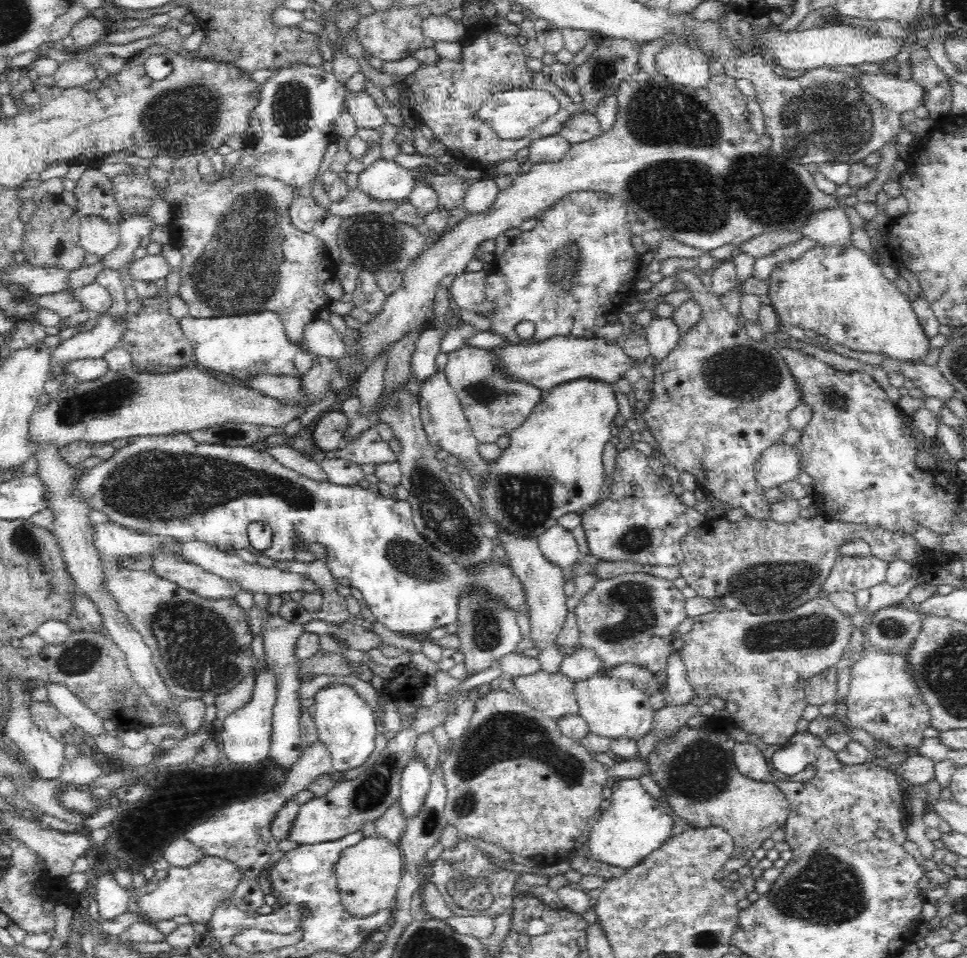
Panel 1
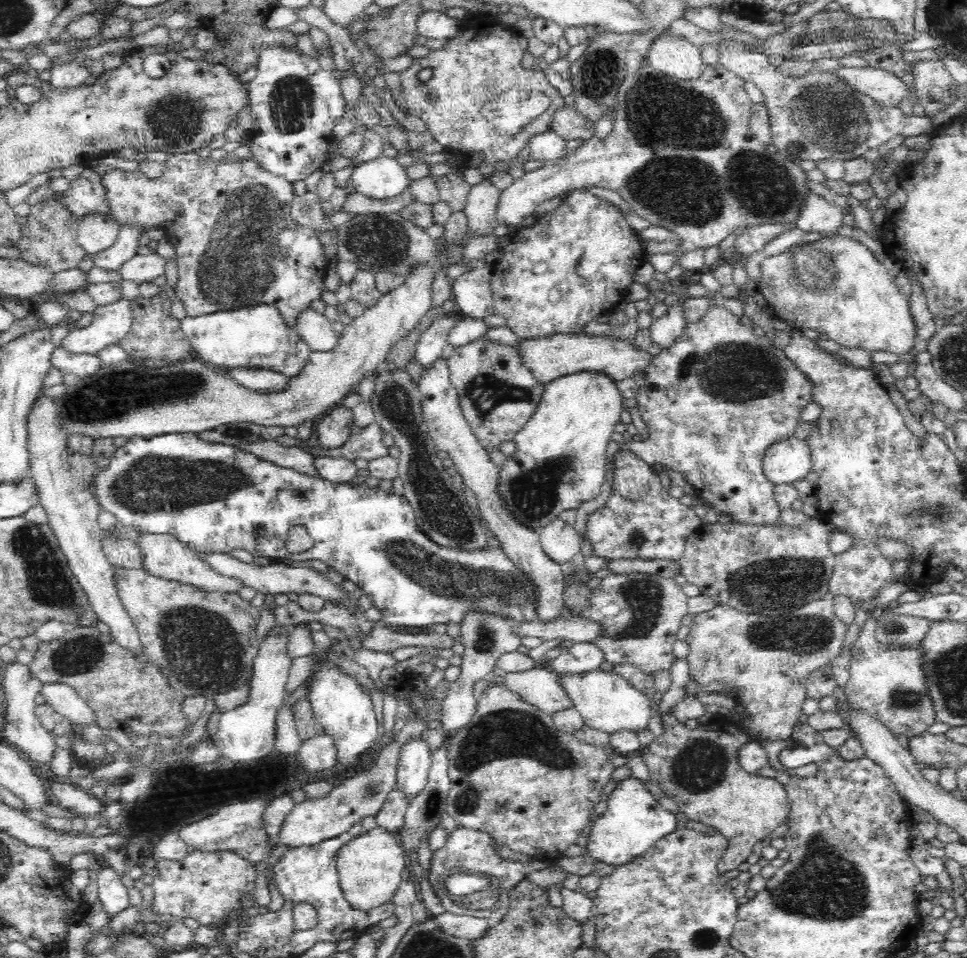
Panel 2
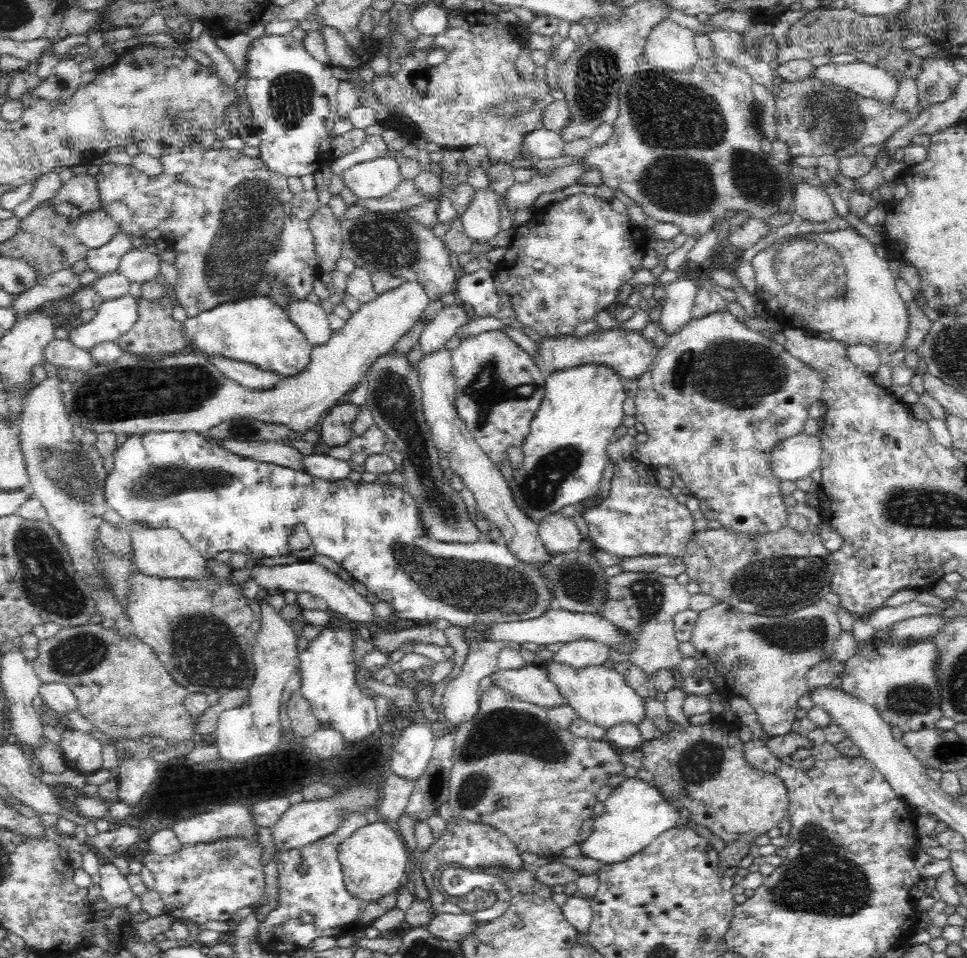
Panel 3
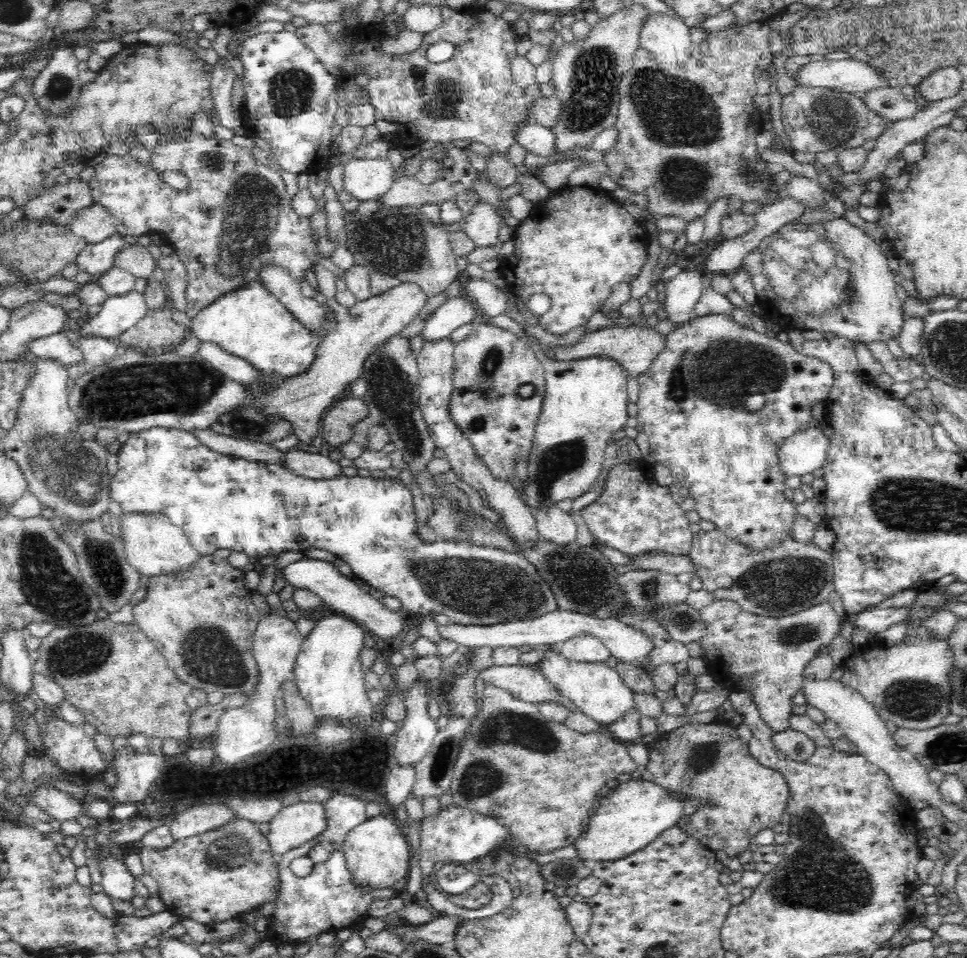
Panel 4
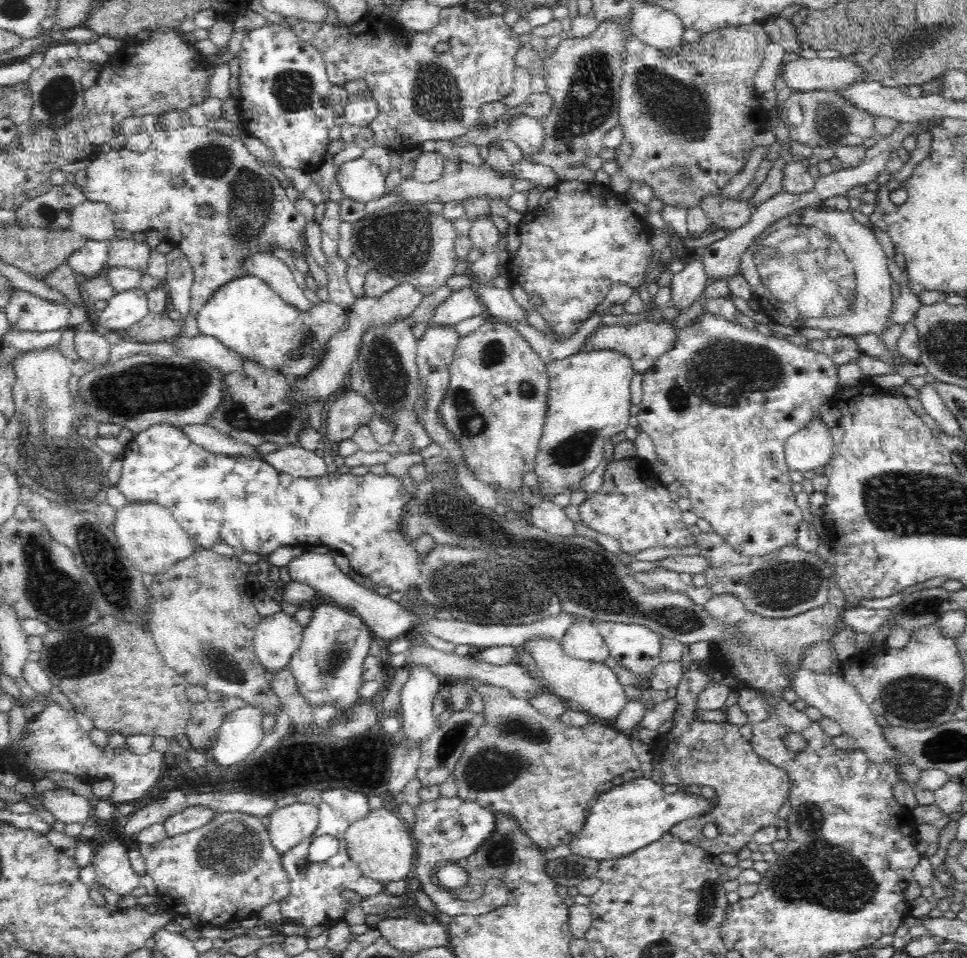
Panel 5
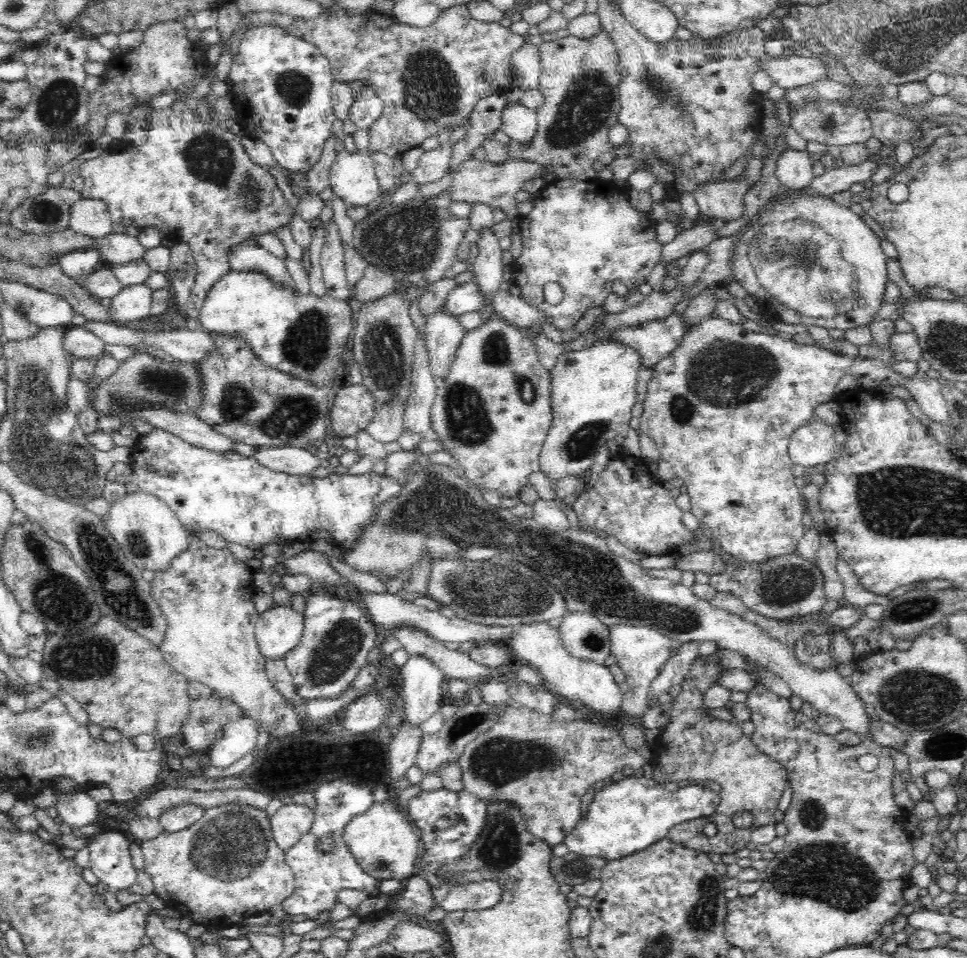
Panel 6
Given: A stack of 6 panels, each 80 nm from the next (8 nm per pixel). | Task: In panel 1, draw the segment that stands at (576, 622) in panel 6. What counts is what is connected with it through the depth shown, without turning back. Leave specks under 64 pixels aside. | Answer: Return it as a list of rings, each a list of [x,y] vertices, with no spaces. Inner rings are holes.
[[[577,648],[574,653],[564,658],[560,672],[574,682],[590,680],[600,673],[600,659],[587,648]]]

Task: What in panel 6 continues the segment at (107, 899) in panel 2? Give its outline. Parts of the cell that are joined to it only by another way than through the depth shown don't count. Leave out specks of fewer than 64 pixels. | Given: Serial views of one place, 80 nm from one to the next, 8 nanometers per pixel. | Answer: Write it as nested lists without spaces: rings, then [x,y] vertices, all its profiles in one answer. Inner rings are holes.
[[[106,832],[88,839],[90,868],[98,881],[112,892],[128,890],[137,883],[136,868],[132,863],[130,842],[119,832]]]

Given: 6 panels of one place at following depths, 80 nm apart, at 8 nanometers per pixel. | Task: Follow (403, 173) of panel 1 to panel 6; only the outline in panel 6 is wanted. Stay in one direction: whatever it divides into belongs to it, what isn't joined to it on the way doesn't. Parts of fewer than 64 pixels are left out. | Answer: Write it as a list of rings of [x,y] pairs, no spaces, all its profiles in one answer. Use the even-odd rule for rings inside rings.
[[[366,150],[337,152],[329,177],[330,188],[348,205],[367,205],[380,200],[380,181],[376,176],[375,164]]]

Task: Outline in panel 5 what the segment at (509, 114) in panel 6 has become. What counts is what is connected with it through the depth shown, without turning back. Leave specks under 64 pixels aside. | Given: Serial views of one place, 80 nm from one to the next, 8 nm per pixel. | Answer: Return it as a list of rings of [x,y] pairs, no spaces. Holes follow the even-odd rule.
[[[518,114],[510,120],[508,125],[508,137],[521,149],[525,158],[531,158],[532,154],[538,154],[546,144],[546,132],[543,124],[530,116]]]

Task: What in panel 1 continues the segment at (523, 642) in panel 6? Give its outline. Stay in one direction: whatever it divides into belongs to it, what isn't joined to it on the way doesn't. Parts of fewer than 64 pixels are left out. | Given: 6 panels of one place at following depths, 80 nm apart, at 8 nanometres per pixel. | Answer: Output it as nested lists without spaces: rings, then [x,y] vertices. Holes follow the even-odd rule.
[[[599,673],[590,680],[574,682],[574,687],[580,707],[579,714],[588,723],[592,733],[610,740],[628,738],[637,741],[651,732],[656,710],[651,706],[648,694],[637,689],[632,681]]]

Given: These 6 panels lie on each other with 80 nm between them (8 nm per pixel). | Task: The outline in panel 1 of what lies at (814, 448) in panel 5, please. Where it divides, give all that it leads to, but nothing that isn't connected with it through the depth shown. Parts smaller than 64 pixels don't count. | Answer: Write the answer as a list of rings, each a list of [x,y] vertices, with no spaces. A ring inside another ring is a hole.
[[[776,442],[754,464],[754,479],[764,491],[793,480],[800,474],[800,455],[793,446]]]

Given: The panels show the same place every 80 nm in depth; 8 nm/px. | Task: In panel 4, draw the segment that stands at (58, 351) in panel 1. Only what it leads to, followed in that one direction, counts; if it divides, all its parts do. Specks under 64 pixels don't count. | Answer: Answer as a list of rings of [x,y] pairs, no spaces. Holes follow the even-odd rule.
[[[134,289],[124,296],[108,297],[101,305],[96,316],[90,316],[81,323],[77,331],[78,345],[85,339],[116,341],[140,322],[148,309],[143,295]]]

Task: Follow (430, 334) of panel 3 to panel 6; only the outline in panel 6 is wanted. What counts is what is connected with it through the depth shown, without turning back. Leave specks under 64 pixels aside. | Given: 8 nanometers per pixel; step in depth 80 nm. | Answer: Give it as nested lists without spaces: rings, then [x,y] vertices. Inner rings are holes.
[[[472,281],[458,284],[454,290],[446,297],[441,310],[448,313],[454,319],[460,319],[466,314],[474,312],[480,313],[482,308],[483,295],[479,287]]]

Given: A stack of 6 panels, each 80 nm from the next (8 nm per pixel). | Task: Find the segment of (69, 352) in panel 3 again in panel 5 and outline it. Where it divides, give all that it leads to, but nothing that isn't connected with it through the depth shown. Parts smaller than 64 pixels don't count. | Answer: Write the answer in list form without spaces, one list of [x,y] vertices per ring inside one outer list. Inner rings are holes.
[[[56,330],[50,333],[27,333],[18,335],[10,331],[4,336],[9,342],[10,350],[18,353],[32,353],[43,351],[60,351],[60,342],[62,342],[62,330]]]

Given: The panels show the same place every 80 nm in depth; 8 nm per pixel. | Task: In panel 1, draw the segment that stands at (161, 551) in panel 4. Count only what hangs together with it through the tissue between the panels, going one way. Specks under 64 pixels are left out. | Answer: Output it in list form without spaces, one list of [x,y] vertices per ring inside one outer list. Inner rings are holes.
[[[160,552],[152,558],[152,572],[212,601],[234,599],[243,589],[239,582],[220,578],[195,564],[169,556],[167,552]]]

